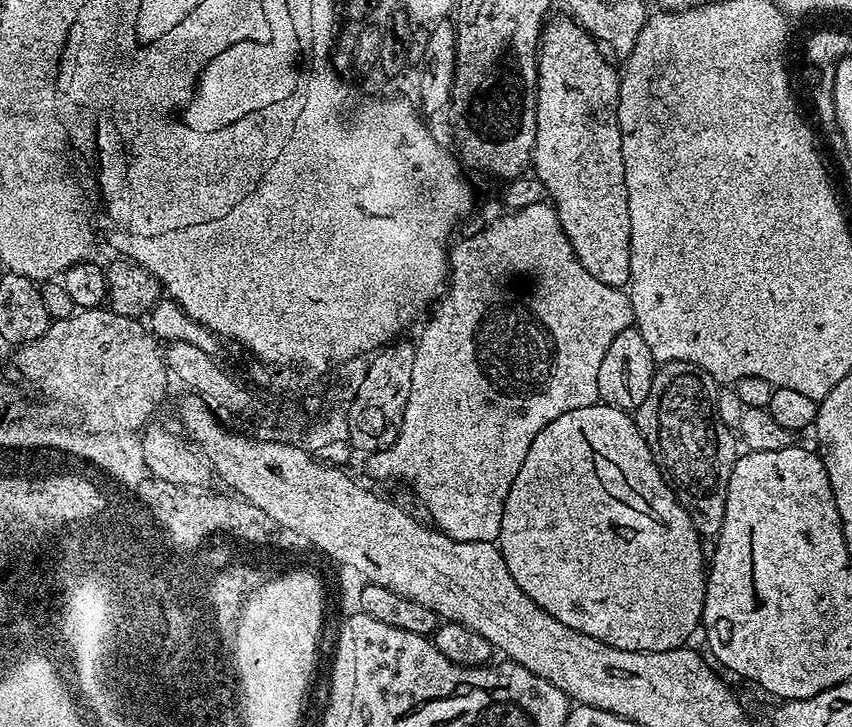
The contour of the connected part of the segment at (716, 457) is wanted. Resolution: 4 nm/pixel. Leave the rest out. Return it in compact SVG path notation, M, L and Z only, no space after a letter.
M682 361L661 363L652 379L652 393L648 396L648 420L636 420L636 429L650 446L652 457L656 459L664 479L686 510L694 530L704 538L714 538L720 533L726 510L726 490L738 455L738 440L733 429L727 428L716 413L718 396L718 383L706 370Z

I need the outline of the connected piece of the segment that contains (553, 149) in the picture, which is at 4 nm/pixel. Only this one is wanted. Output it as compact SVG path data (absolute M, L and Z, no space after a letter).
M555 18L549 19L544 25L544 31L540 34L540 51L538 53L538 59L536 62L536 116L537 116L537 140L534 142L532 152L531 171L534 173L535 179L542 182L547 199L550 201L553 208L555 208L558 214L558 222L562 226L562 230L566 234L566 238L570 242L570 246L574 250L574 254L578 258L578 262L582 262L582 266L585 270L594 278L598 278L598 282L602 282L606 286L611 288L623 289L625 285L629 283L628 275L630 274L630 210L627 209L627 190L626 190L626 178L624 177L624 163L622 162L622 154L620 153L620 130L618 122L618 110L619 106L619 90L620 90L620 76L617 69L614 70L610 65L604 61L604 56L600 53L601 45L594 39L592 33L588 32L583 25L576 22L575 19L567 18L568 20L555 20Z

